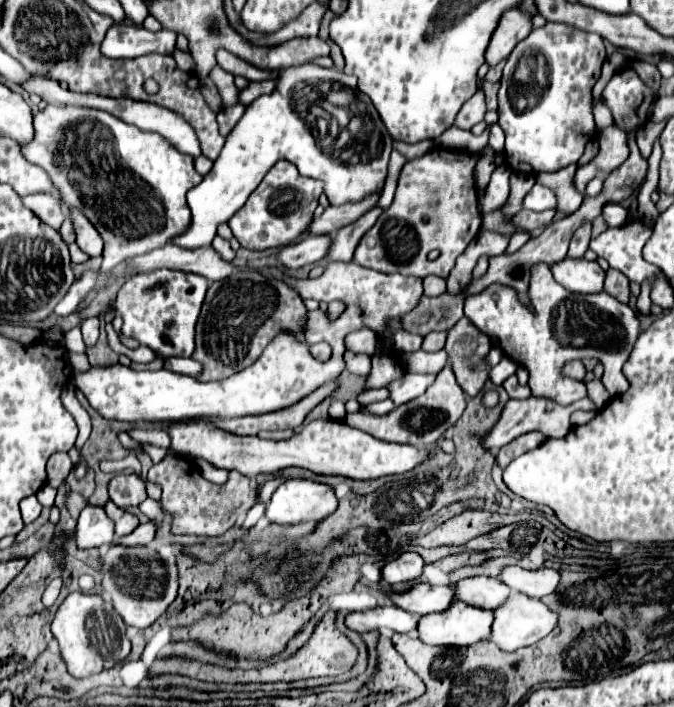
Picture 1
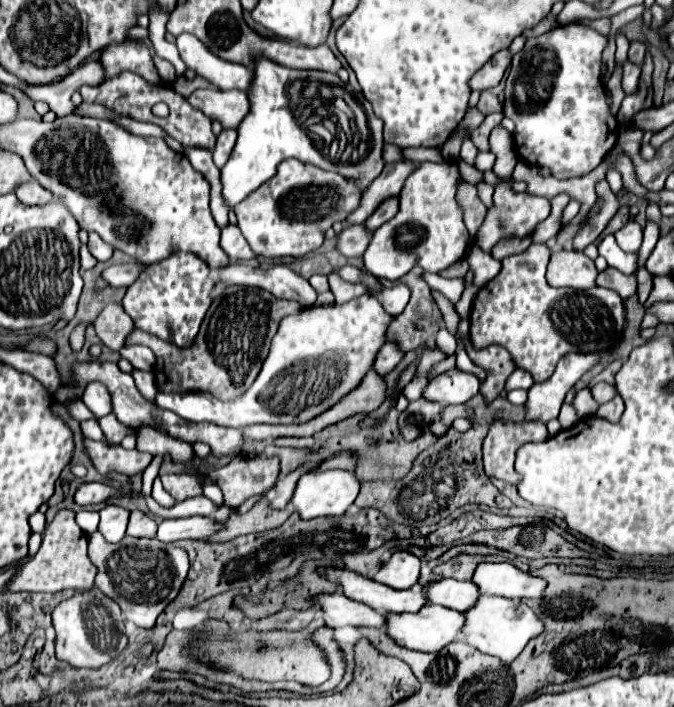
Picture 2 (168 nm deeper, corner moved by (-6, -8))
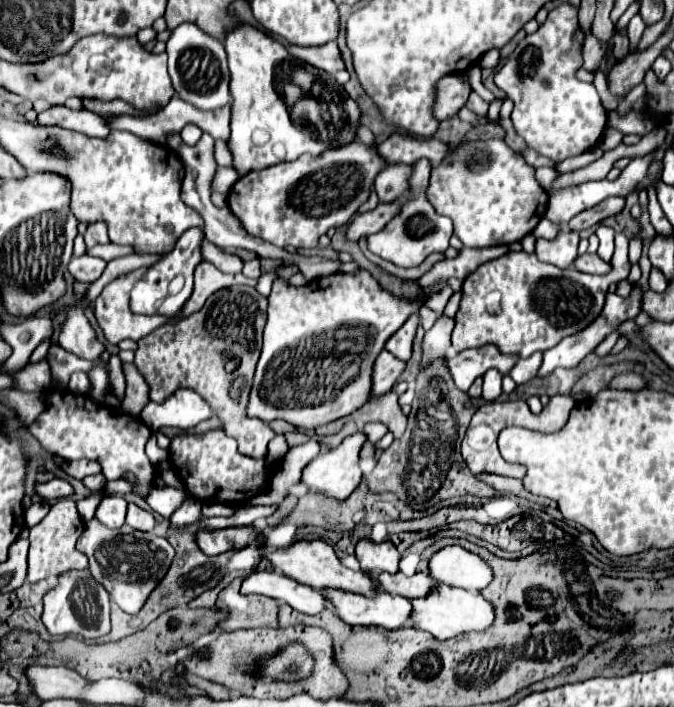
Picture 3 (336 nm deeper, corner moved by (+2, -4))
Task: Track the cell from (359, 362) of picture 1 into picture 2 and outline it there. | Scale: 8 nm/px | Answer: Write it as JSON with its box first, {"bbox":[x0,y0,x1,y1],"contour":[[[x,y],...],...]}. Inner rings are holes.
{"bbox":[372,343,404,375],"contour":[[[384,343],[380,347],[380,351],[376,353],[376,359],[372,363],[372,371],[376,371],[378,375],[386,375],[400,363],[402,357],[404,357],[404,353],[400,353],[394,343]]]}

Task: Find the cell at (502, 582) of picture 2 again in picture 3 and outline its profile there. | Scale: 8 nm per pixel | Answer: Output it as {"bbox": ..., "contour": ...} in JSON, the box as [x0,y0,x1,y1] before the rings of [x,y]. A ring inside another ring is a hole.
{"bbox":[428,545,492,591],"contour":[[[446,545],[428,561],[428,575],[444,585],[480,591],[492,581],[492,569],[460,545]]]}

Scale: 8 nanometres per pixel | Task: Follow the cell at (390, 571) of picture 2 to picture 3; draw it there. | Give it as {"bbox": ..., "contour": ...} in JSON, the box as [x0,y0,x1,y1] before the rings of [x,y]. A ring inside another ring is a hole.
{"bbox":[356,539,400,573],"contour":[[[360,539],[356,545],[356,557],[360,561],[362,571],[376,571],[376,573],[396,573],[400,553],[390,541],[374,543],[370,539]]]}

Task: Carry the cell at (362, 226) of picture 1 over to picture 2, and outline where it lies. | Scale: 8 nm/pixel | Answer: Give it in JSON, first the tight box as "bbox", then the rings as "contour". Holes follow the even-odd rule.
{"bbox":[364,197,398,233],"contour":[[[398,197],[386,199],[386,201],[368,217],[368,221],[364,223],[366,229],[368,229],[368,233],[374,233],[380,225],[384,225],[388,219],[392,219],[392,217],[396,215],[396,211],[398,211]]]}

